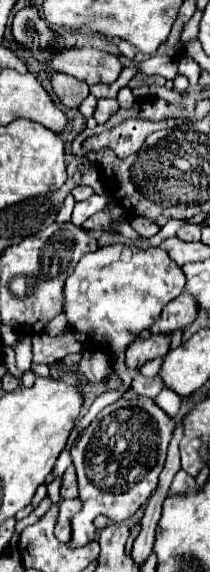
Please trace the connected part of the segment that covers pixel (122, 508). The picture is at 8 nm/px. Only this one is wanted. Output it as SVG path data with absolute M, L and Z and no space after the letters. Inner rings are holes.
M135 396L133 400L121 398L103 408L97 418L75 438L71 458L77 470L83 510L71 518L71 546L85 546L95 538L95 516L105 514L113 522L123 522L147 502L151 492L157 488L157 478L163 470L173 430L173 418L167 416L155 400Z

